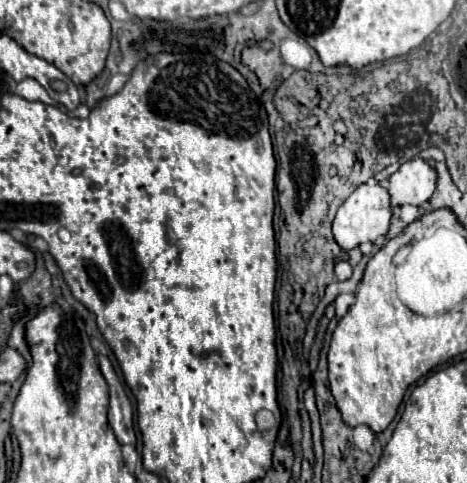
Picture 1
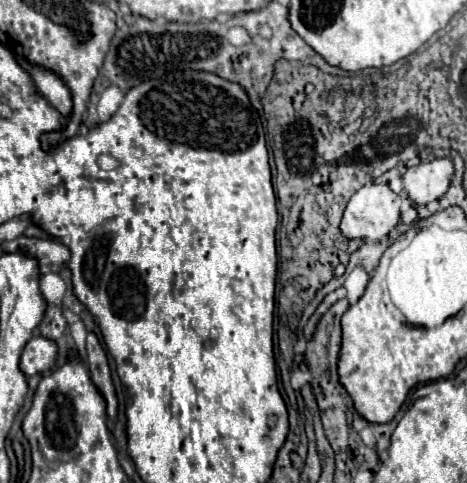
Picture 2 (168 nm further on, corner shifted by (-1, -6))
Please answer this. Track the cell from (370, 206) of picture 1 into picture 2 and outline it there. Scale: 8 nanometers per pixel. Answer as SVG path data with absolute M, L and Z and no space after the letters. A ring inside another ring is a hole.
M374 182L366 184L350 198L350 202L344 210L340 230L348 240L352 240L352 238L382 240L388 236L388 232L400 220L400 204L402 204L402 196L396 194L388 184L374 184Z

